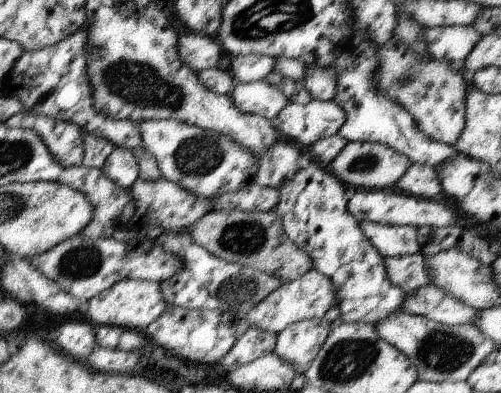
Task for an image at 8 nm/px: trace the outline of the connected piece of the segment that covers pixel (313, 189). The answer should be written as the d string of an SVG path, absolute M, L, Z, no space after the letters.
M313 160L284 180L277 190L278 204L274 210L280 217L283 233L288 241L305 251L312 269L330 279L339 310L336 322L374 325L392 312L403 310L405 293L388 282L383 257L362 234L359 222L347 210L347 187Z

